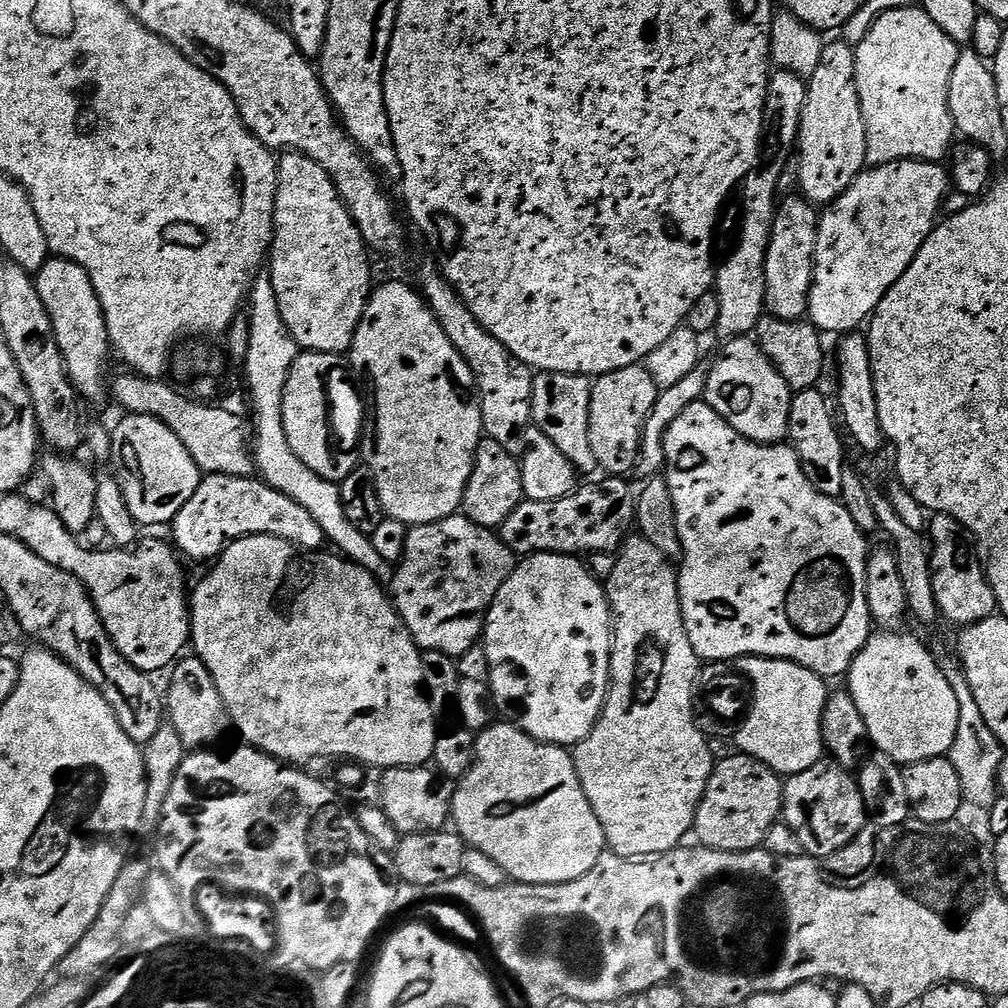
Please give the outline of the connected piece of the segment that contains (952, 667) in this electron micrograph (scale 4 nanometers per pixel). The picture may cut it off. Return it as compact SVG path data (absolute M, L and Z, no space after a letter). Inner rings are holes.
M954 660L948 664L940 665L943 676L958 700L959 708L958 730L955 732L955 740L952 743L948 759L958 772L965 803L969 807L972 805L981 808L981 810L987 810L992 807L998 795L997 770L1004 759L1004 749L994 738L993 731L986 726L986 720L974 700L973 691L970 690L963 667L956 665Z

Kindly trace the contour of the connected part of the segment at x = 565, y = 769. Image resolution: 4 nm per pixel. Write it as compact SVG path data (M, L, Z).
M493 722L487 729L476 736L476 757L465 776L461 776L455 785L456 793L450 796L450 820L465 845L482 850L482 854L490 854L498 866L502 866L505 877L511 878L517 884L561 884L570 882L574 878L582 878L590 870L594 870L594 862L598 862L600 855L606 851L602 822L598 822L598 814L590 806L586 794L582 790L582 782L576 773L576 761L573 753L567 747L559 744L543 744L533 736L528 736L515 723Z

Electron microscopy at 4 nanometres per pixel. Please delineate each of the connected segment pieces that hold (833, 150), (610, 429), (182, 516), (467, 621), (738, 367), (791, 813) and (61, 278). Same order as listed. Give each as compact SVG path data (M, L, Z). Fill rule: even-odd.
M825 43L822 58L807 86L808 97L802 110L798 141L798 188L809 204L827 206L856 181L868 164L866 126L856 89L856 53L853 45Z
M640 364L626 366L622 370L614 370L605 376L595 377L590 398L590 450L594 450L594 458L601 469L605 468L612 478L624 478L636 467L639 458L640 445L643 442L644 427L648 415L655 406L658 389L654 378Z
M205 475L198 490L194 490L194 498L190 498L190 502L186 502L182 510L178 510L176 519L170 525L170 531L173 536L171 539L181 557L189 556L192 560L208 560L207 562L215 561L232 541L240 540L243 536L277 536L287 540L297 549L320 548L326 544L322 526L318 526L318 522L314 522L314 517L304 507L298 506L294 498L286 498L286 494L274 490L263 480L247 476Z
M463 514L448 516L433 524L409 527L406 550L399 564L395 565L390 580L390 599L417 648L459 658L481 639L488 607L494 602L498 590L502 590L502 582L506 582L513 567L513 552L493 529L478 526Z
M732 338L724 353L708 370L703 399L738 434L756 444L779 444L788 440L788 419L794 395L786 378L766 358L752 338Z
M821 762L787 777L784 785L783 823L798 834L805 853L823 858L842 850L866 826L864 799L857 777L835 762Z
M49 258L40 272L35 273L36 289L50 314L56 341L68 371L68 377L76 387L76 395L81 401L89 400L100 404L110 396L110 376L104 371L108 368L108 331L98 302L98 294L82 266L72 260Z

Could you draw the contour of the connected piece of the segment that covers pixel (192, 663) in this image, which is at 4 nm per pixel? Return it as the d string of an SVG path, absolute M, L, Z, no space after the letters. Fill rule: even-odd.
M199 658L192 660L179 659L171 669L170 684L164 696L166 716L169 725L178 734L185 749L204 750L216 746L220 739L230 732L230 717L222 702L222 694L218 694L218 686L214 686L214 678L210 670Z

